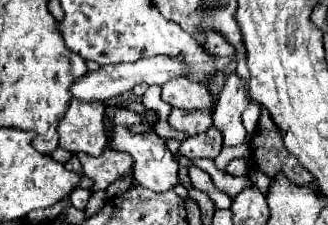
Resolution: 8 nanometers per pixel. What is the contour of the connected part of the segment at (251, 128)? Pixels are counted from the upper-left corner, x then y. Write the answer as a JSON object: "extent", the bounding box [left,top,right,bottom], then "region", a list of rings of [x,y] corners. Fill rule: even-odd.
{"extent":[242,98,261,135],"region":[[[251,98],[249,99],[249,106],[242,114],[242,122],[247,133],[251,135],[257,128],[261,110],[257,102],[253,101]]]}

